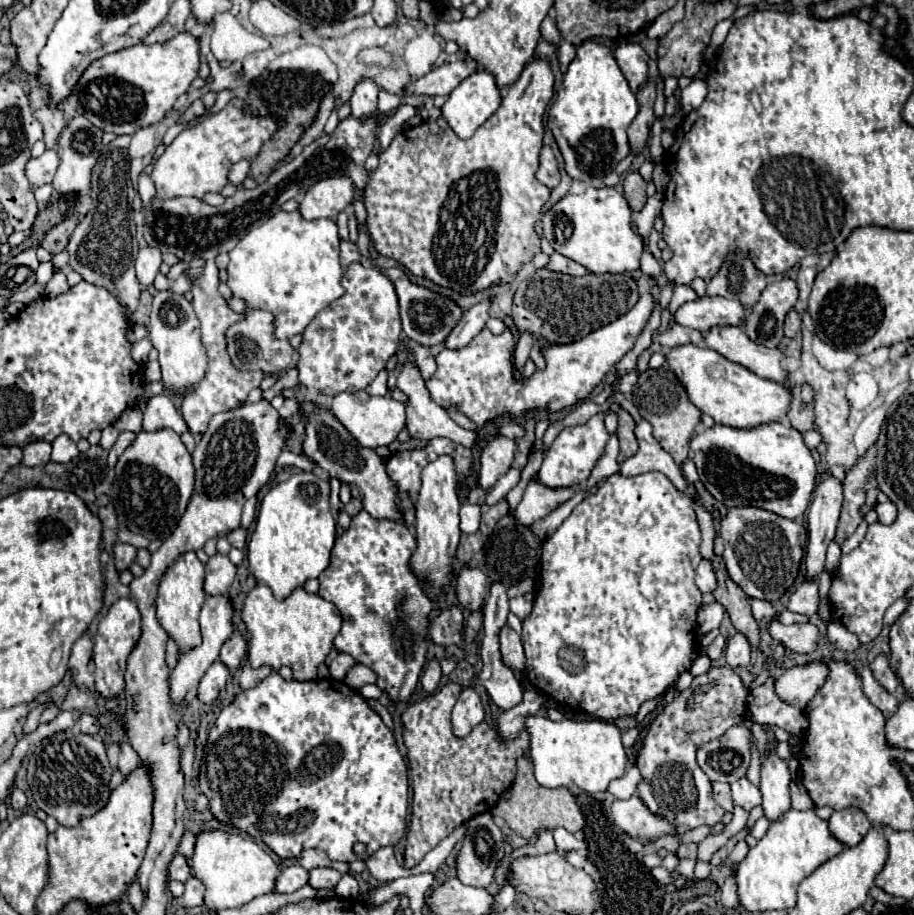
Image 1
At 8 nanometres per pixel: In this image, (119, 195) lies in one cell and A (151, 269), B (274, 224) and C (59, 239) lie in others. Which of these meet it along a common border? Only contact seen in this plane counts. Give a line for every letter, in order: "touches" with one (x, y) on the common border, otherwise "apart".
A: touches (134, 268)
B: apart
C: touches (73, 231)

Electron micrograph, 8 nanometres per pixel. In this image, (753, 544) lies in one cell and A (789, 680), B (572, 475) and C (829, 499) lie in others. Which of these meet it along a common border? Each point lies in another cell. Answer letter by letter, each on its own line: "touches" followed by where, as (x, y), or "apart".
A: apart
B: apart
C: touches (805, 547)

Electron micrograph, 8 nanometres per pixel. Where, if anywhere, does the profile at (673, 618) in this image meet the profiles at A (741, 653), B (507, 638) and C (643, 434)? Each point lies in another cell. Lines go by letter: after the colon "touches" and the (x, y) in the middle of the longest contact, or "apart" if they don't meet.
A: apart
B: touches (524, 652)
C: touches (663, 474)

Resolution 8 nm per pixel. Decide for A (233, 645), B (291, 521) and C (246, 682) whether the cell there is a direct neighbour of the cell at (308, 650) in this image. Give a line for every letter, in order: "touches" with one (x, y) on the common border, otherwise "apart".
A: touches (247, 645)
B: touches (273, 593)
C: touches (260, 666)

